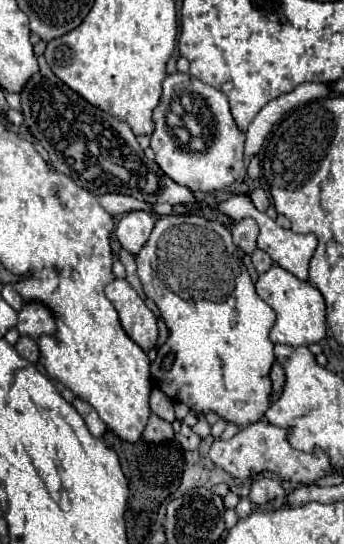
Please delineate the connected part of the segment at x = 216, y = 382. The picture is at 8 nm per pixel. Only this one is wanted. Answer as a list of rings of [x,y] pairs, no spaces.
[[[169,214],[169,216],[163,216],[155,222],[155,228],[153,228],[147,244],[139,250],[139,254],[135,254],[135,262],[137,262],[137,274],[141,278],[141,284],[143,284],[143,290],[145,290],[147,298],[151,298],[157,304],[157,308],[159,308],[159,312],[161,312],[167,328],[169,328],[169,338],[167,338],[165,344],[169,346],[169,350],[175,356],[171,366],[155,366],[155,386],[161,392],[165,392],[173,402],[181,402],[197,414],[217,412],[221,418],[225,418],[227,422],[233,422],[237,426],[249,426],[249,424],[257,422],[265,414],[265,410],[269,406],[269,394],[271,394],[269,370],[271,370],[271,364],[275,362],[275,356],[273,356],[273,342],[269,340],[269,330],[275,324],[275,312],[271,310],[271,306],[267,306],[257,296],[255,286],[253,286],[253,282],[247,274],[247,268],[245,268],[243,260],[239,258],[239,250],[231,242],[229,228],[221,222],[207,220],[205,216],[199,216],[199,214]]]

